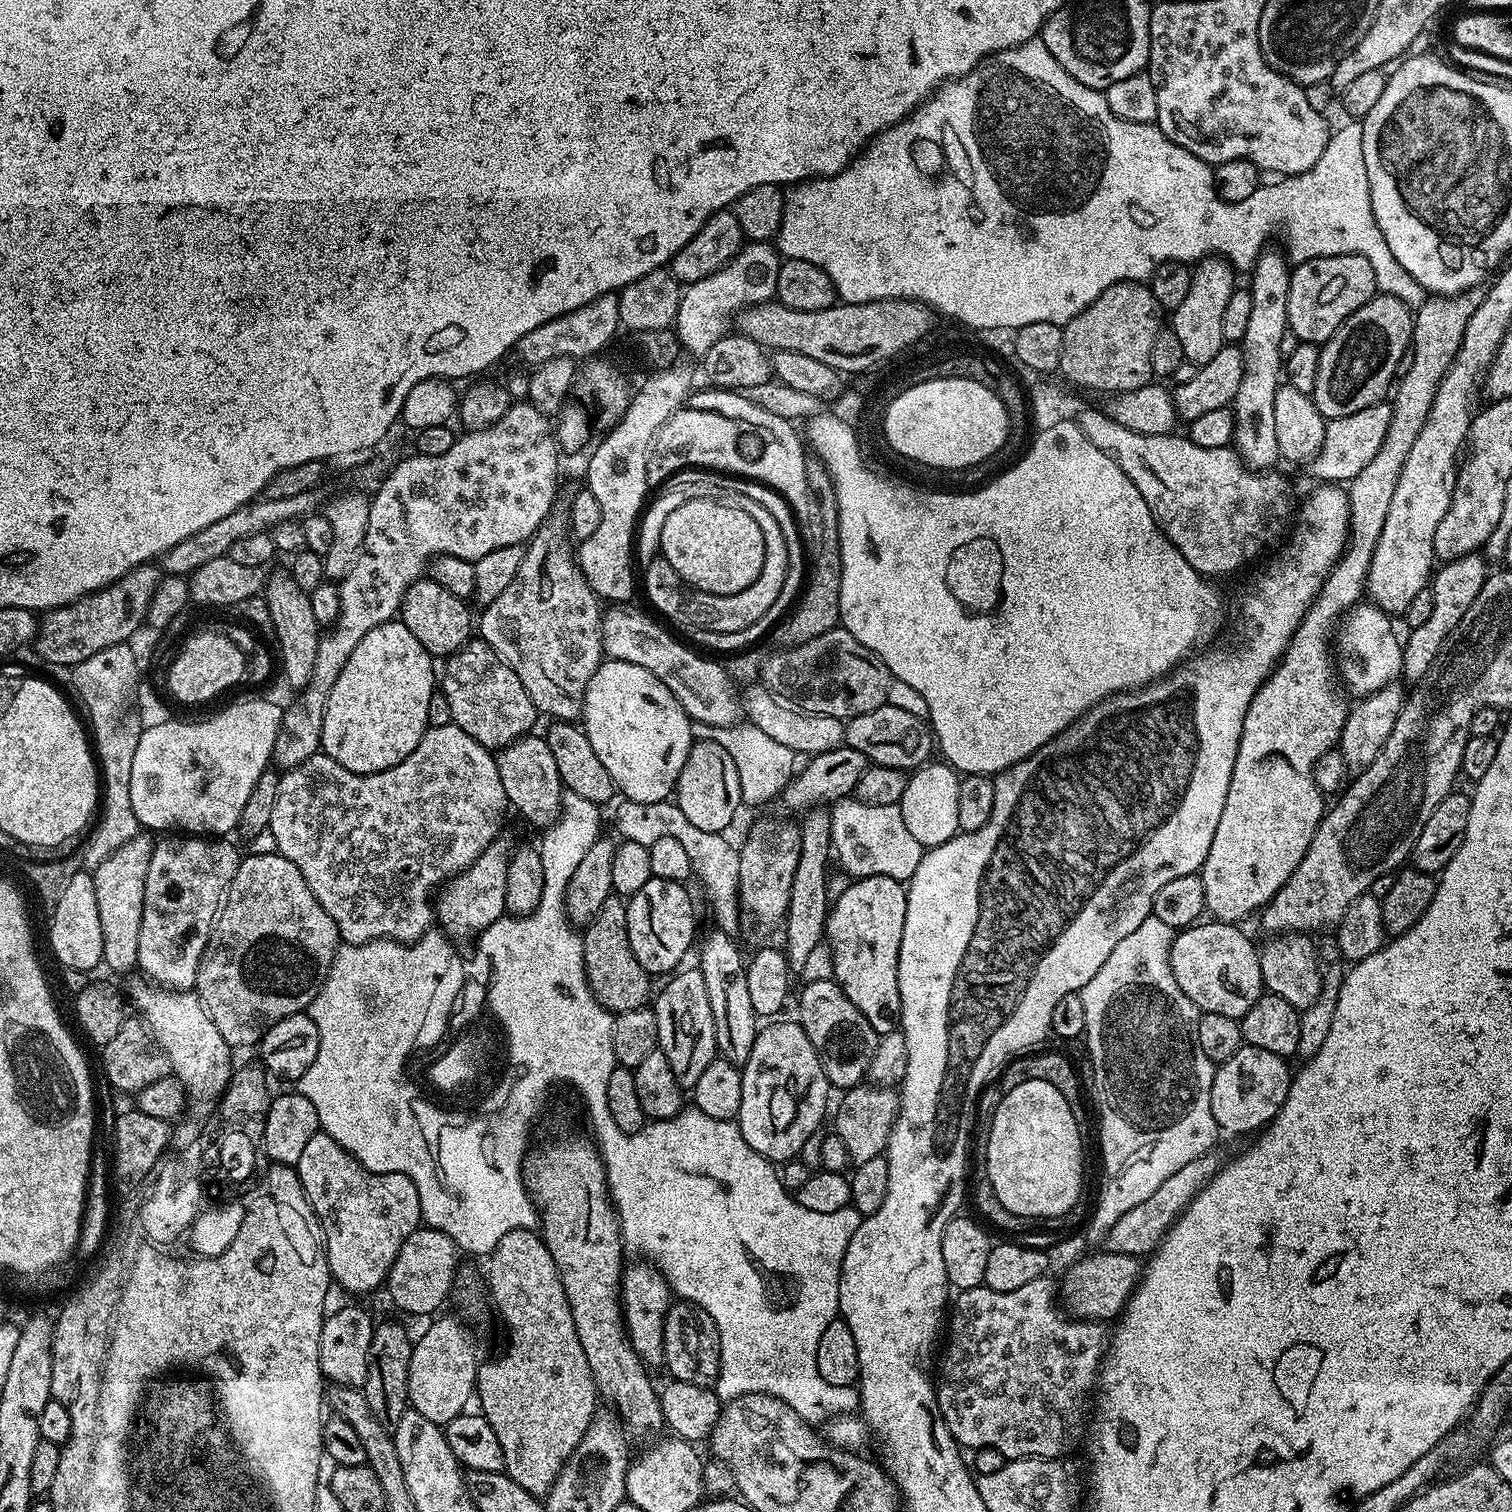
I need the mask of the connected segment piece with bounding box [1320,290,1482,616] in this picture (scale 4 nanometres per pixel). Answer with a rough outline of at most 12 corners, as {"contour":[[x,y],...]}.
{"contour":[[1481,293],[1415,309],[1414,366],[1395,381],[1378,454],[1346,488],[1354,550],[1320,610],[1352,608],[1390,498]]}

